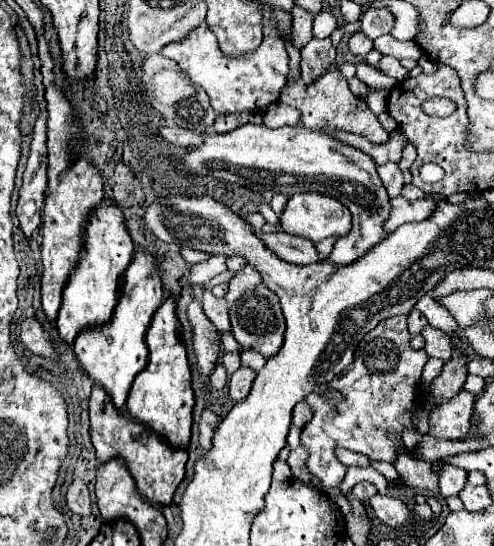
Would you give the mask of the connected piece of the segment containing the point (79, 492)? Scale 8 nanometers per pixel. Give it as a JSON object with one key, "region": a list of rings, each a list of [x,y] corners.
{"region":[[[75,478],[65,494],[65,502],[67,508],[79,516],[89,516],[91,514],[91,502],[89,502],[89,494],[87,494],[87,486],[83,480]]]}

